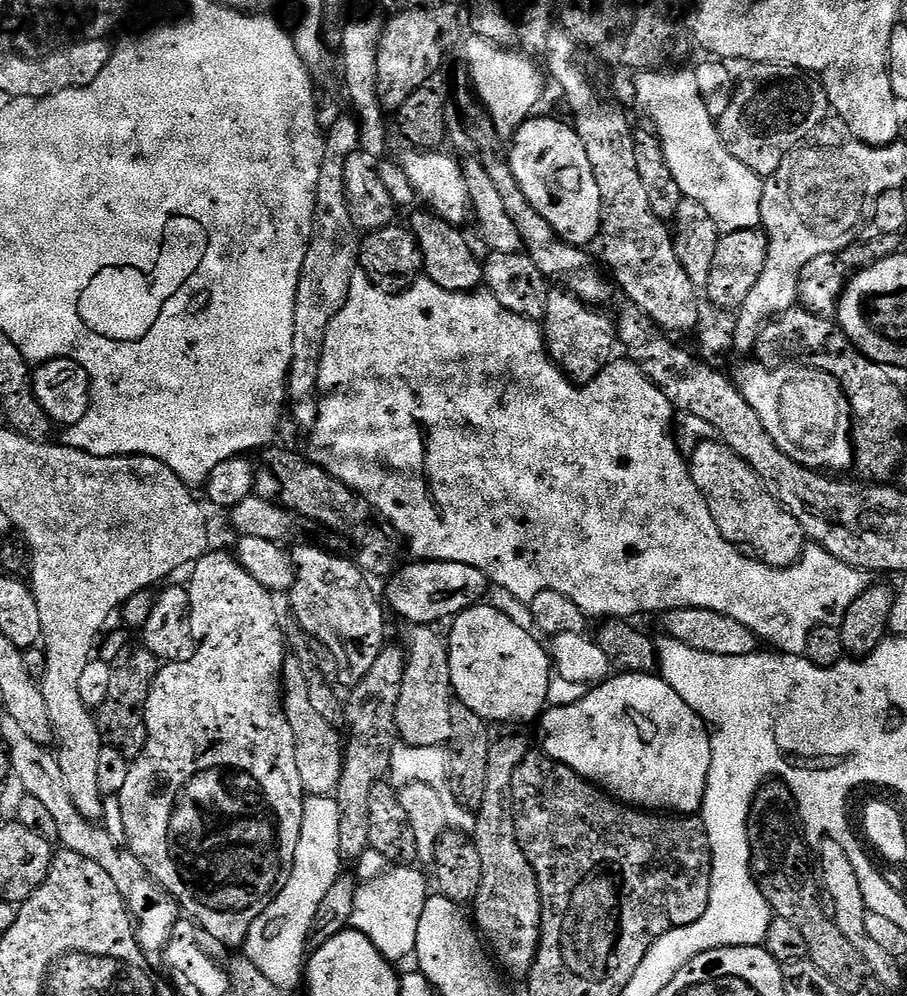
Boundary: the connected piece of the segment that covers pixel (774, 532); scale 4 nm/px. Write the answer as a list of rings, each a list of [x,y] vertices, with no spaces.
[[[715,439],[705,440],[704,443],[696,445],[691,453],[690,467],[694,486],[702,490],[702,498],[706,498],[706,506],[710,506],[714,522],[718,522],[718,530],[729,542],[740,546],[749,544],[753,548],[751,551],[771,568],[789,568],[800,561],[800,555],[806,547],[804,528],[798,522],[798,518],[794,518],[794,514],[790,514],[776,501],[775,495],[769,491],[760,475],[742,458],[738,458],[733,448],[728,448]]]

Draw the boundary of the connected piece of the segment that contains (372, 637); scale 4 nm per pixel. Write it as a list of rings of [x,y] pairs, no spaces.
[[[300,544],[296,549],[293,547],[290,555],[296,568],[294,586],[286,596],[292,607],[291,615],[307,637],[338,658],[338,680],[345,684],[345,689],[350,690],[366,678],[370,666],[374,666],[378,654],[382,654],[386,647],[385,605],[368,585],[369,577],[356,565],[355,559],[331,556],[312,544]]]

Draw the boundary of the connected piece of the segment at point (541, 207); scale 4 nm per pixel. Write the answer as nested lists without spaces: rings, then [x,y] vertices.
[[[539,116],[529,118],[511,137],[512,152],[507,157],[514,170],[514,179],[518,186],[522,186],[522,192],[530,204],[542,214],[542,218],[546,218],[546,222],[550,222],[550,226],[566,243],[588,246],[592,239],[600,236],[602,194],[598,190],[598,178],[594,178],[590,158],[586,158],[586,146],[582,146],[582,138],[578,138],[571,123],[563,124],[560,120],[547,120]]]

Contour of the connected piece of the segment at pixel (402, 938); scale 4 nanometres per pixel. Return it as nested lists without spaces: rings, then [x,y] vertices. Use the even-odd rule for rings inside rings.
[[[399,865],[357,887],[350,926],[364,933],[383,956],[393,962],[409,958],[416,951],[418,925],[430,895],[427,878],[413,865]]]

